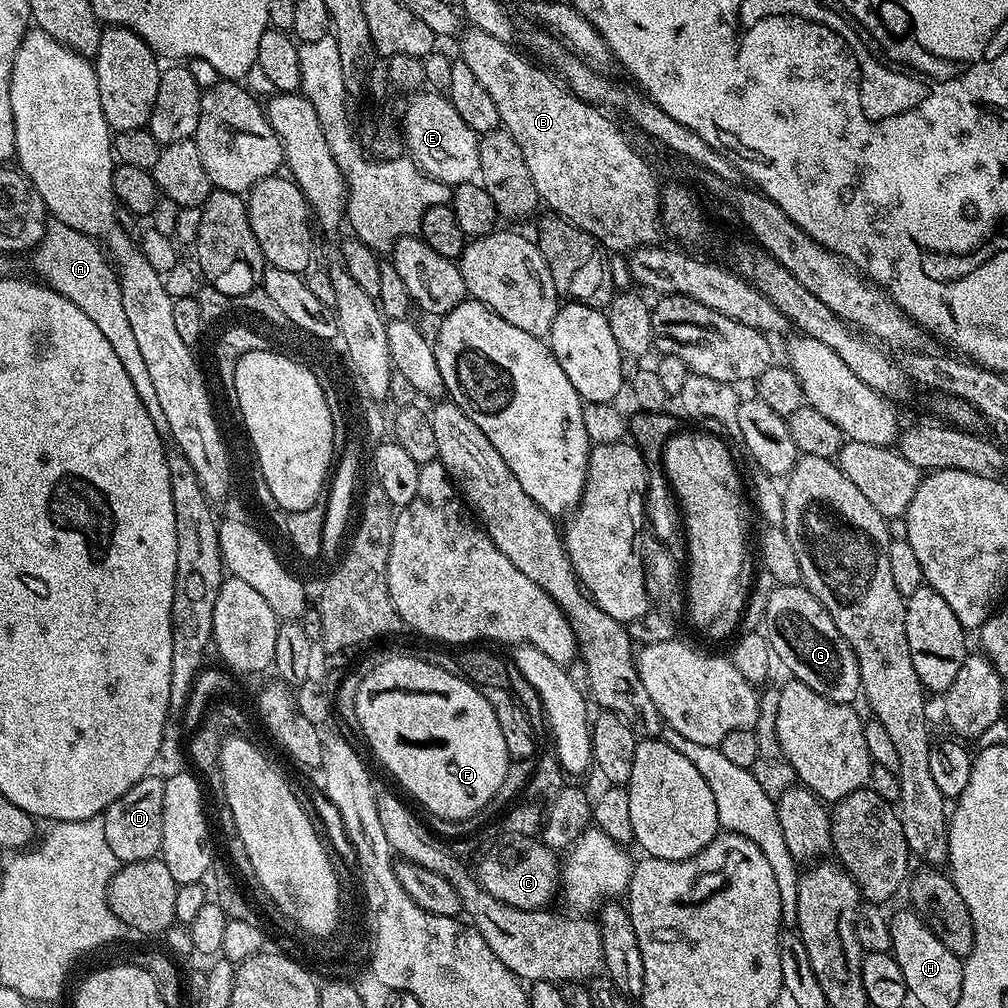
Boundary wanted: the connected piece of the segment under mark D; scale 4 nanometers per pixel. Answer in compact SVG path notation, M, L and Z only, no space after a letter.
M156 774L143 776L122 798L102 813L106 826L106 843L121 865L154 860L160 855L162 846L162 797L165 796L164 780Z

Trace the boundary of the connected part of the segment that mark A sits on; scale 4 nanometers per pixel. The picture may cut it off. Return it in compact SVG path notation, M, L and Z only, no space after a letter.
M49 221L44 230L44 236L33 251L34 266L39 276L48 286L64 297L70 299L80 310L85 311L93 319L98 330L105 335L106 340L114 349L114 354L121 359L142 406L146 407L146 414L159 436L166 441L171 439L170 426L167 425L166 414L159 404L159 397L152 385L150 373L147 371L146 362L139 352L138 342L131 331L130 322L127 321L126 310L122 305L122 292L119 273L107 258L101 245L91 236L84 235L65 223Z

